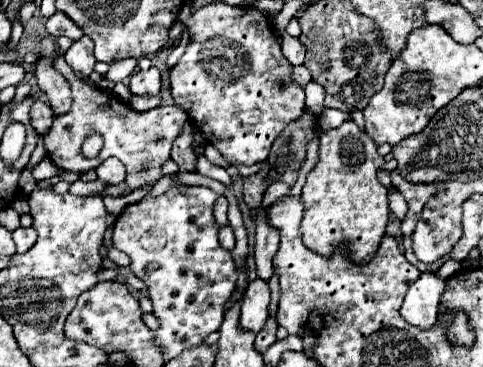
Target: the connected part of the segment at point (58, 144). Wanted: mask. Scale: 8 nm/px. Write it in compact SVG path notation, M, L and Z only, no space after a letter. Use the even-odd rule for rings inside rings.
M63 56L55 58L55 68L63 72L63 76L67 76L71 84L73 106L67 114L53 116L53 124L45 136L45 148L51 162L55 162L59 170L83 174L87 170L97 168L105 158L115 156L127 168L127 178L125 178L127 190L133 192L147 184L155 184L161 178L163 162L171 158L171 142L183 132L183 126L189 120L187 114L177 106L157 106L147 112L137 112L127 102L123 102L117 94L83 82L71 70L71 66L65 62ZM91 132L97 132L103 138L103 148L95 158L85 158L81 146ZM141 168L149 168L149 172L141 174L139 172Z

